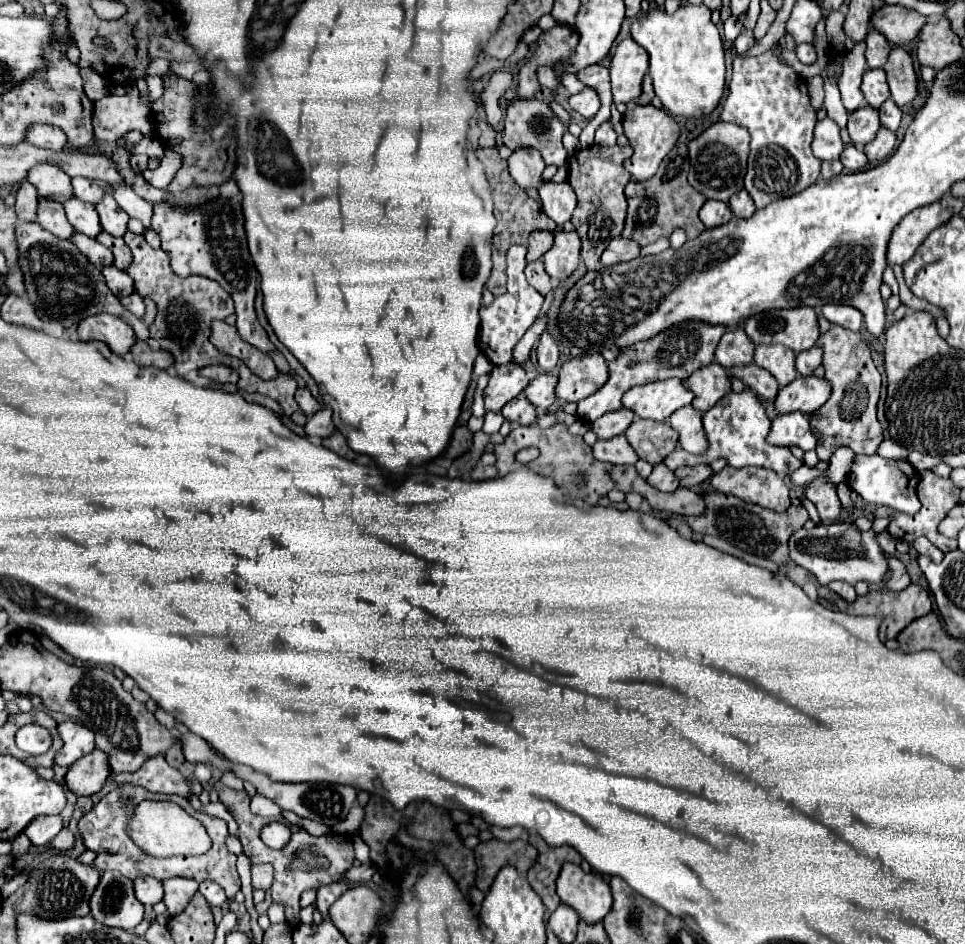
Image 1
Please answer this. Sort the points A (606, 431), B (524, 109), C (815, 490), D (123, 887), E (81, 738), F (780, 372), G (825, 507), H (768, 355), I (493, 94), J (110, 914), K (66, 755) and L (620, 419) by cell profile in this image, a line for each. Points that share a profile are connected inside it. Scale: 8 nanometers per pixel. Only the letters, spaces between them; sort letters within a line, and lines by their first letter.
A L
B
C G
D J
E K
F H
I

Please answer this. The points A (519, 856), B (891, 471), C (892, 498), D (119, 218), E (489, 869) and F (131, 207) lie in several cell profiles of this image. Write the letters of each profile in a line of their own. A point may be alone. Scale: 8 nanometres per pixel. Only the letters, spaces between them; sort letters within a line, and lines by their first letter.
A E
B C
D
F

